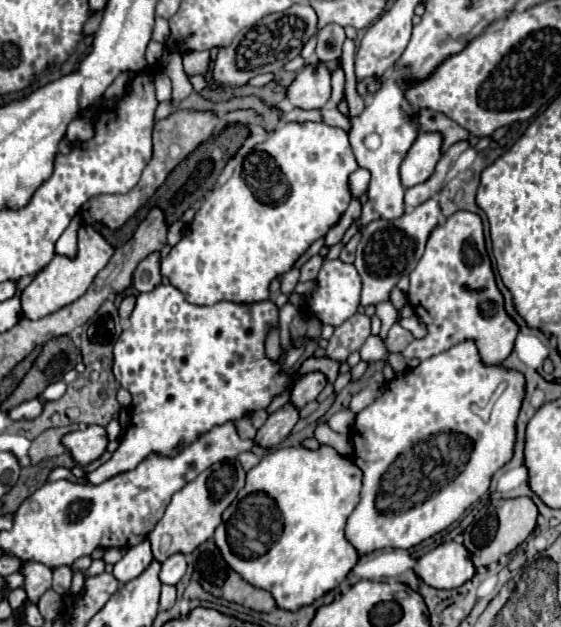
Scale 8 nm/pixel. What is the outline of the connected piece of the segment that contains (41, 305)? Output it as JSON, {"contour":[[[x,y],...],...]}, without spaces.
{"contour":[[[82,225],[78,231],[78,257],[76,259],[64,259],[56,255],[38,275],[36,279],[22,291],[22,313],[28,319],[42,319],[72,301],[76,301],[80,295],[86,293],[94,277],[106,267],[110,261],[114,249],[112,245],[92,227],[92,225]]]}

